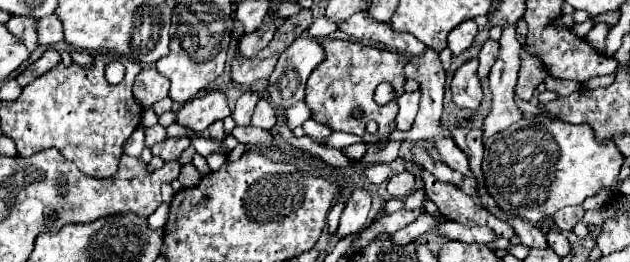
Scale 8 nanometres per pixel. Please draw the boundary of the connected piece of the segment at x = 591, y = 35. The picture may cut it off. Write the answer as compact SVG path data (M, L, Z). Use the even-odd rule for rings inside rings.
M595 23L595 27L585 35L585 41L599 53L605 53L605 39L609 35L609 29L611 25L609 23Z

